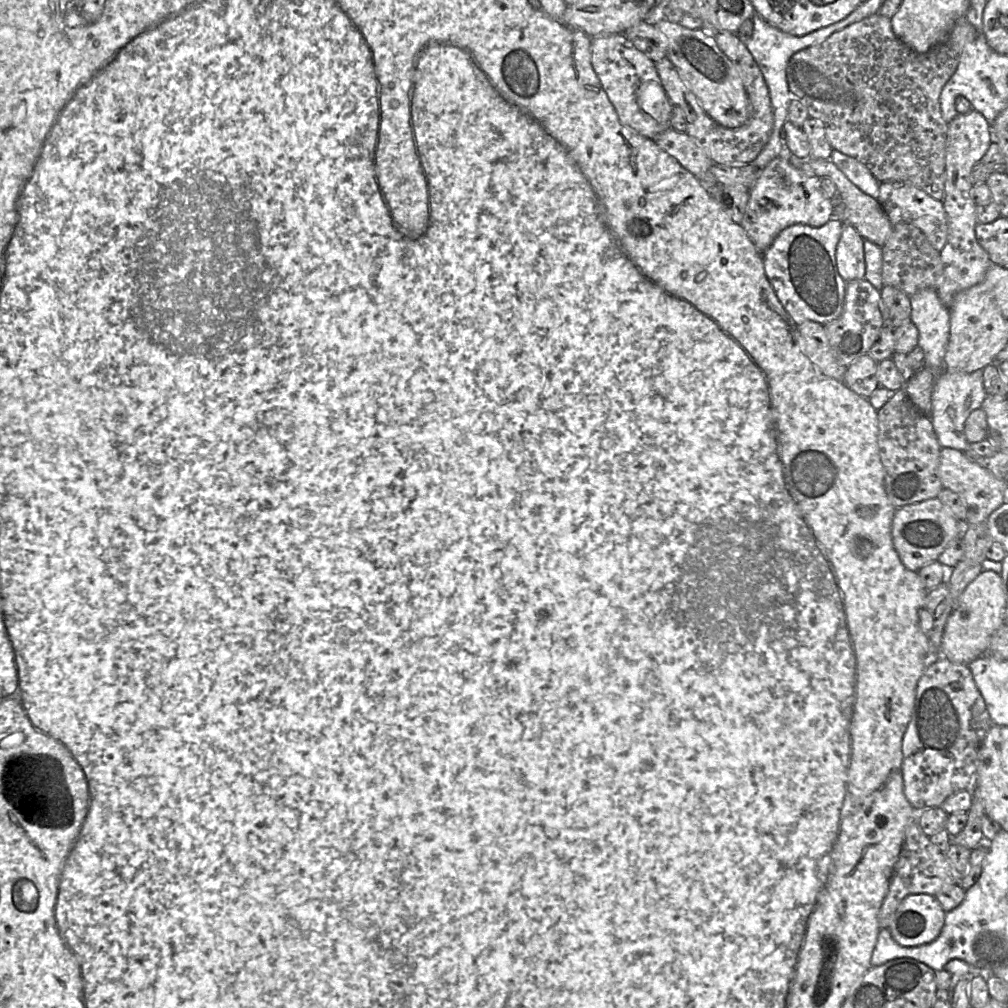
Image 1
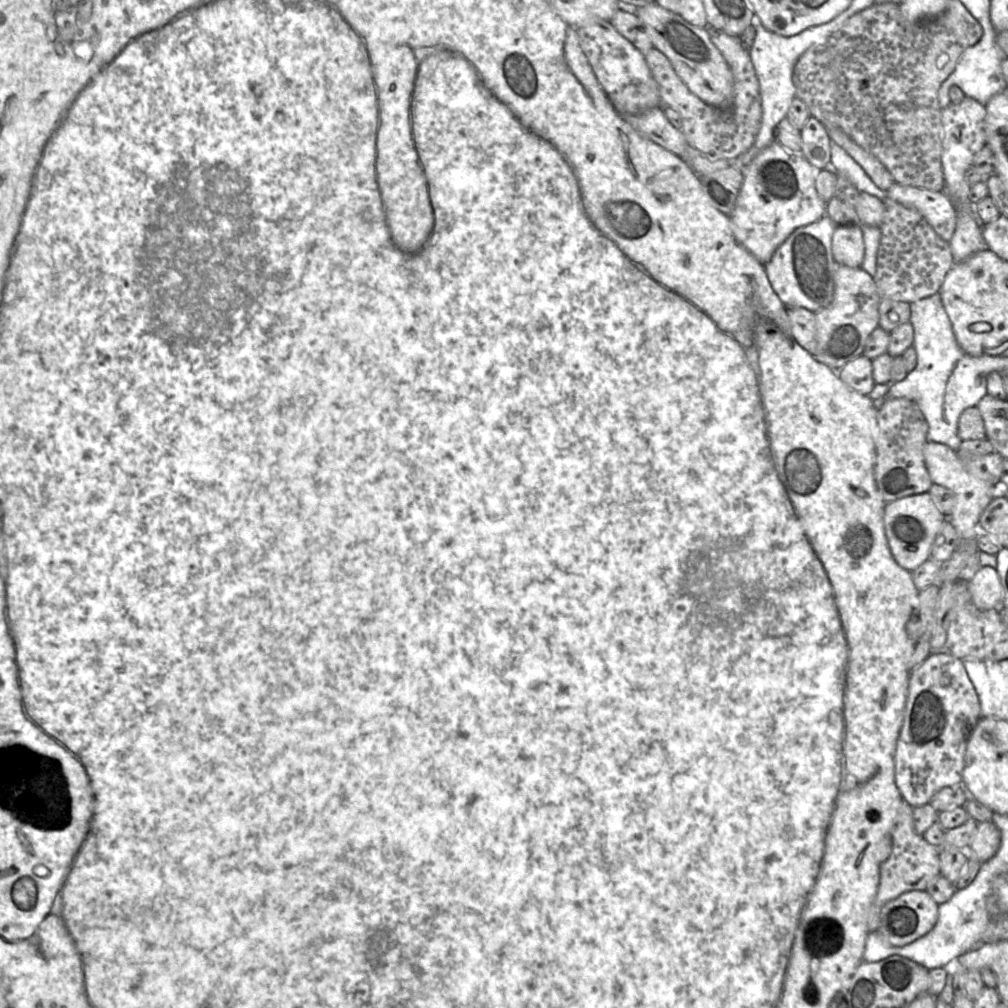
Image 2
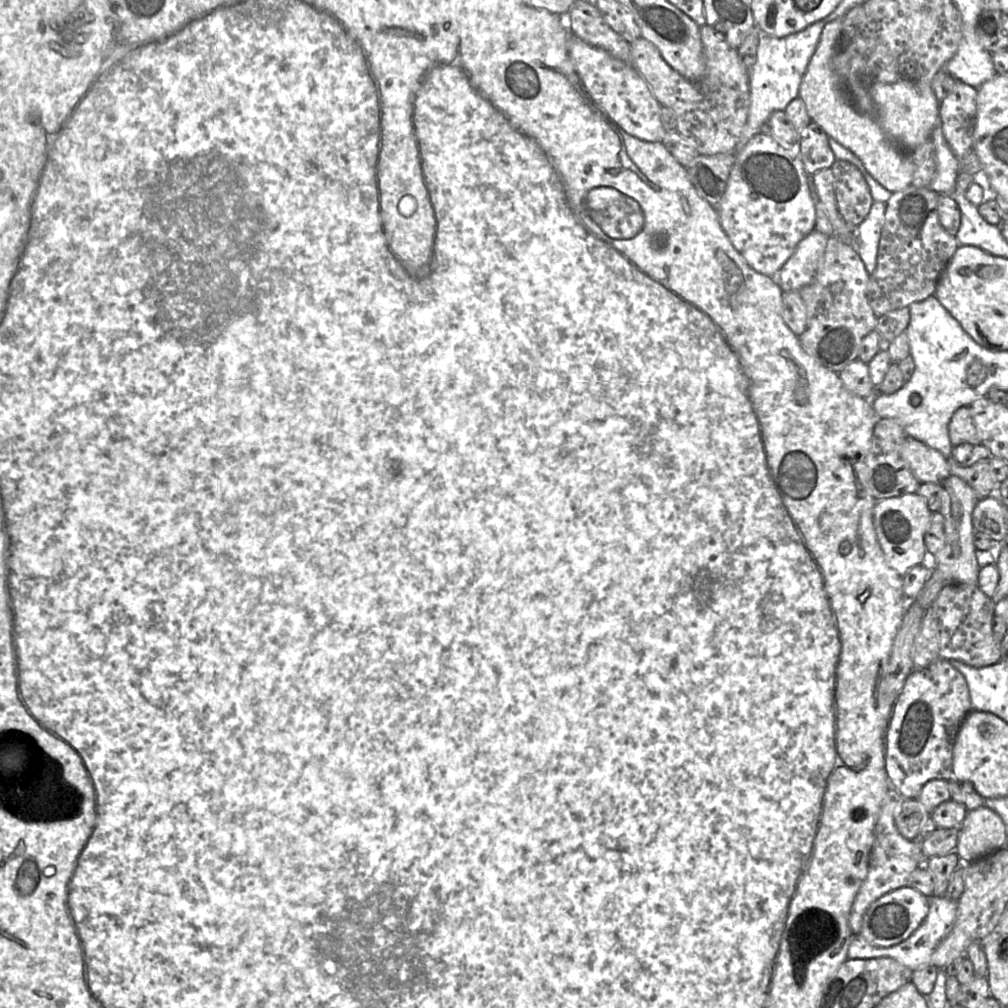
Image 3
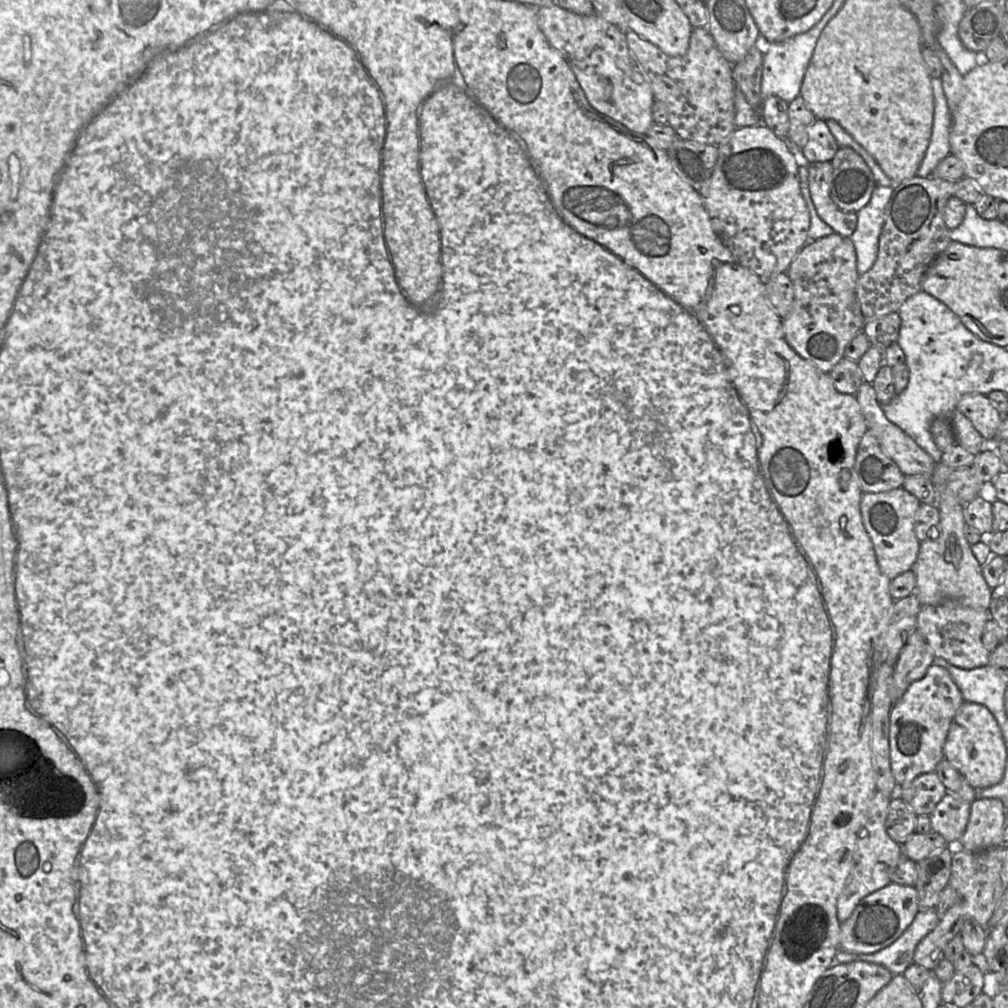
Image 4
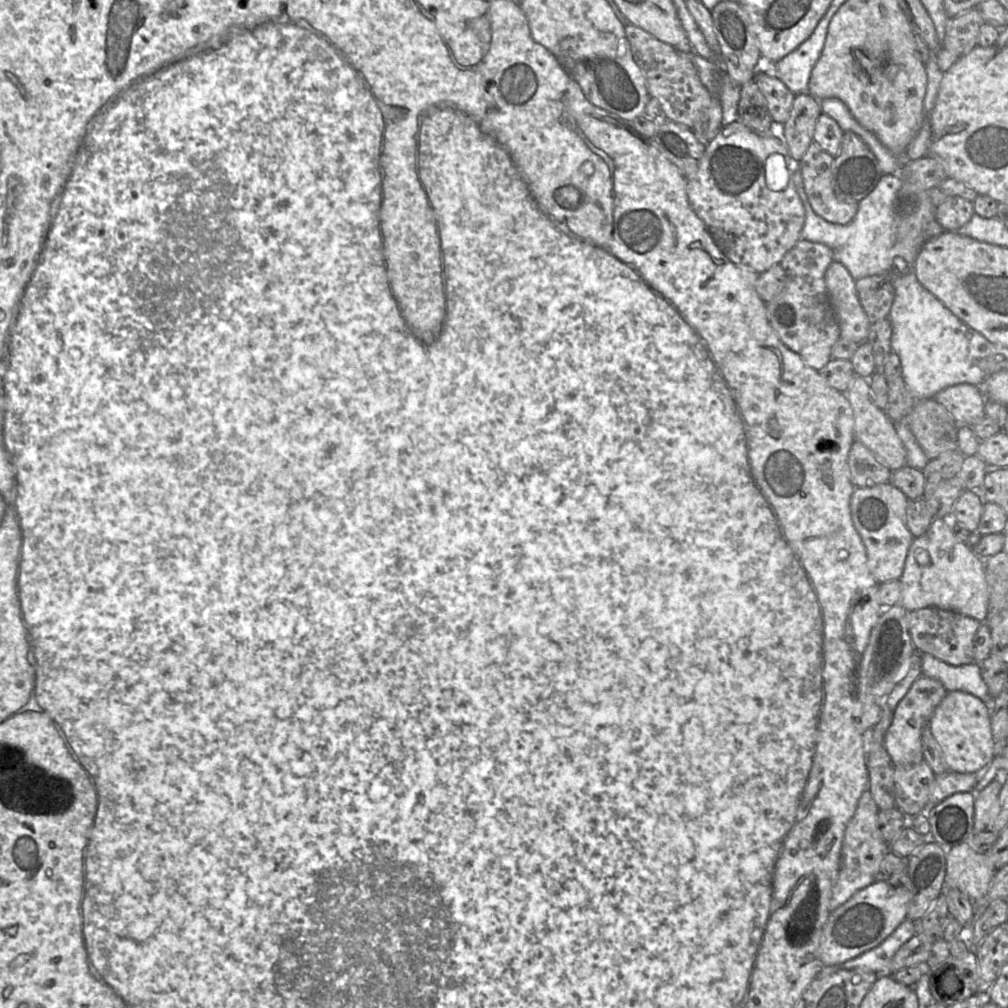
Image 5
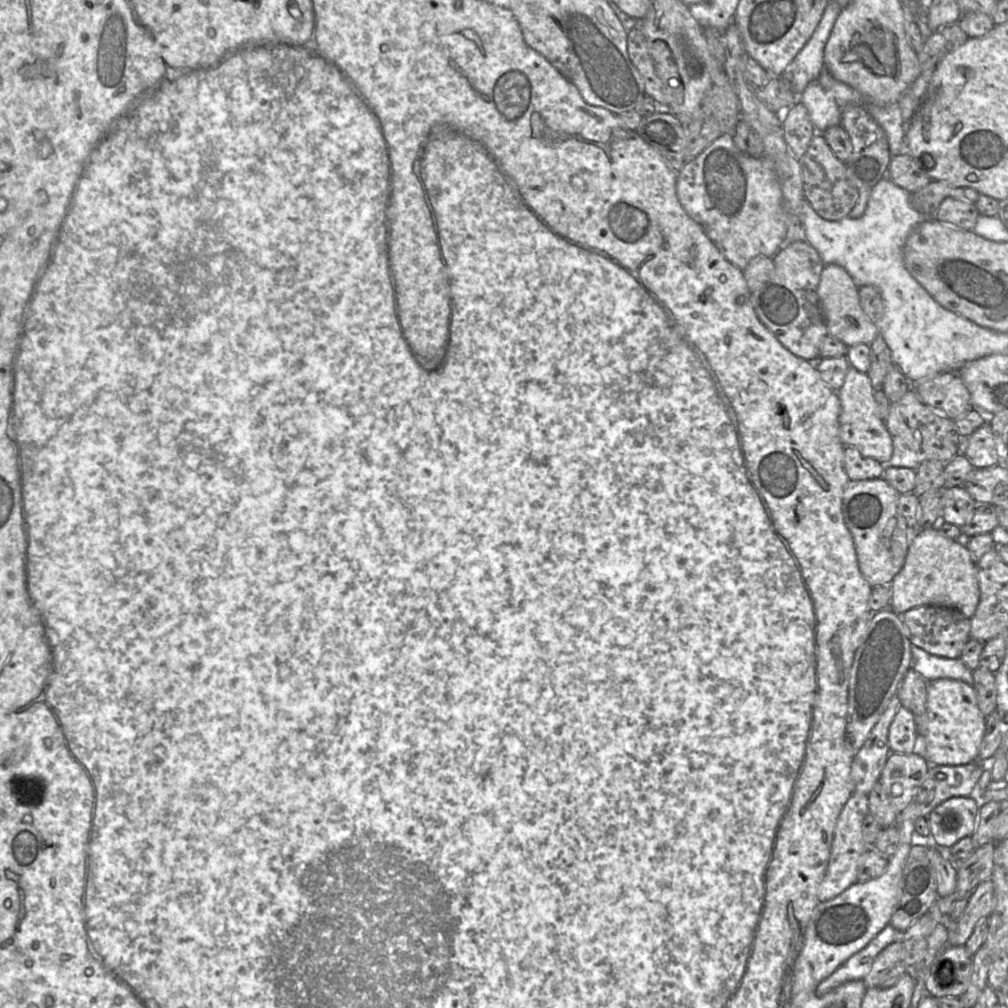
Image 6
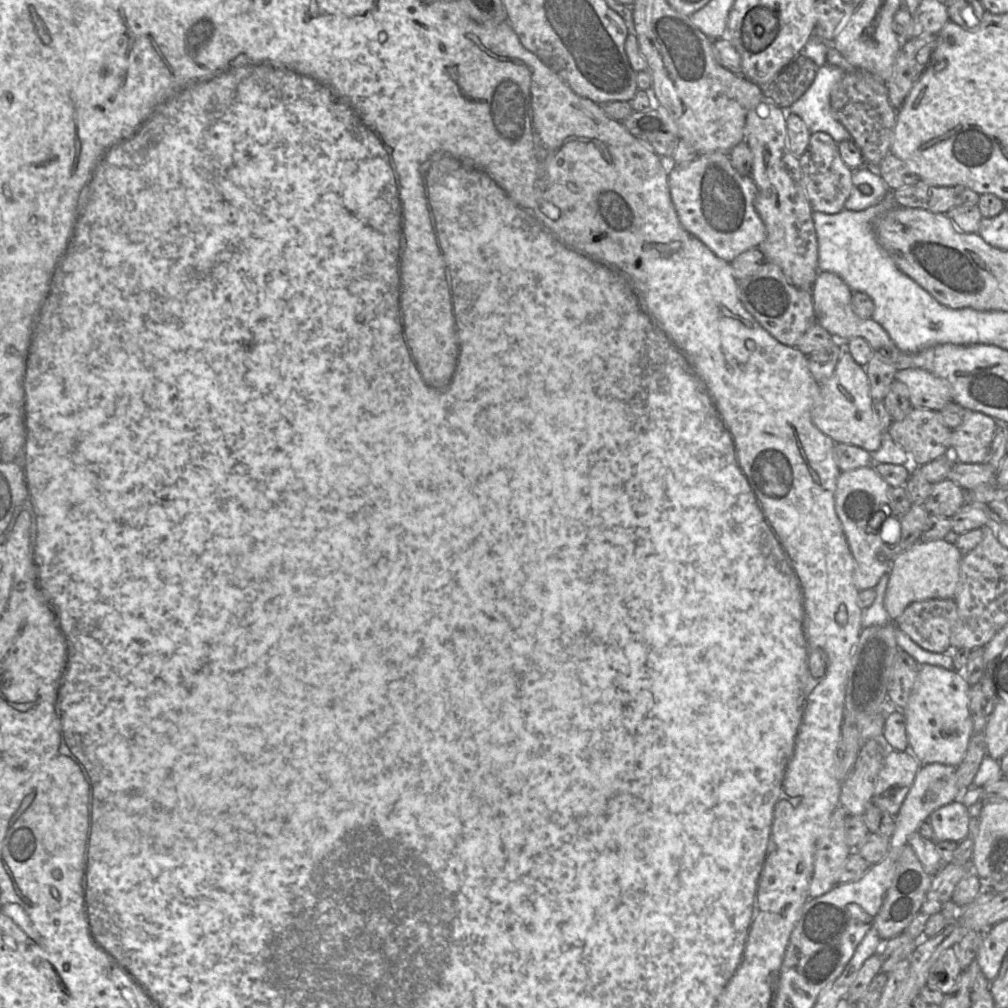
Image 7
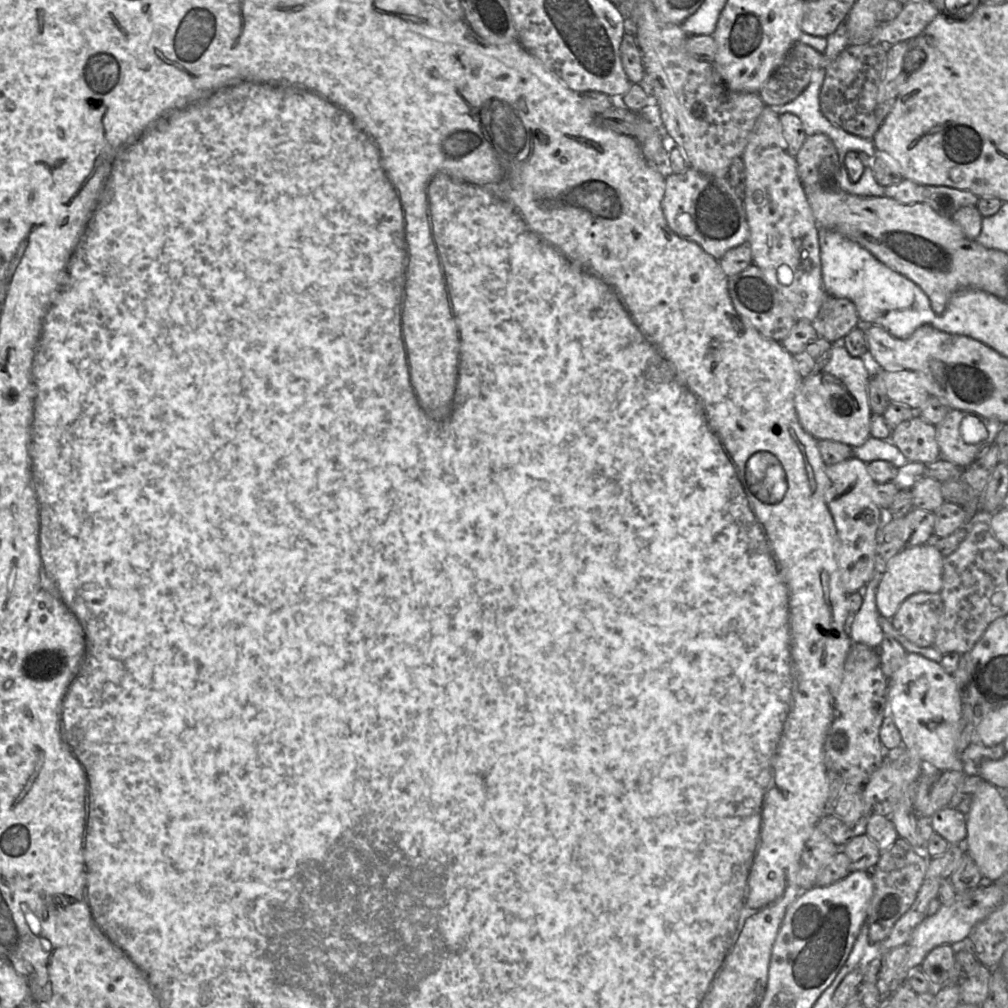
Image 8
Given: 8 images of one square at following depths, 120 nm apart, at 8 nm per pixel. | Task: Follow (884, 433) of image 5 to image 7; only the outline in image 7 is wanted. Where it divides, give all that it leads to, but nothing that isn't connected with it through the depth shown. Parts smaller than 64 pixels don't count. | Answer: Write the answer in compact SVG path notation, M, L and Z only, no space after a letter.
M845 348L832 376L819 383L819 397L811 412L815 426L835 443L855 445L868 452L878 450L884 432L873 410L874 400L870 394L866 368L857 364Z

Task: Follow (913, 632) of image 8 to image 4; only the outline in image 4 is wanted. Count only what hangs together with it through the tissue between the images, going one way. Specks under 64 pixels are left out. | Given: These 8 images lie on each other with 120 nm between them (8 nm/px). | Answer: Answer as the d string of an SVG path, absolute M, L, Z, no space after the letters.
M946 601L939 605L922 605L916 630L925 638L935 657L962 669L974 669L989 664L991 652L982 642L984 626L989 618L989 609L978 610L958 601Z

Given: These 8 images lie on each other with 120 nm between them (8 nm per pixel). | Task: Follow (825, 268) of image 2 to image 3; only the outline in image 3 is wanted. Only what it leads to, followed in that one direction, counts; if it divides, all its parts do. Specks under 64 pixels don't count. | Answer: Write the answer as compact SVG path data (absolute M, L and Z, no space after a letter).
M813 230L799 242L775 277L783 292L800 291L813 281L828 239L825 234Z

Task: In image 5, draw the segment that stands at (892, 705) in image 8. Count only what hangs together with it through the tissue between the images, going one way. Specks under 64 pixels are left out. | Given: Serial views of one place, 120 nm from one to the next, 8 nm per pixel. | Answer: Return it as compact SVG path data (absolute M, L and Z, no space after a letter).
M947 691L929 720L930 730L939 744L949 771L976 774L989 766L997 754L991 725L989 705L962 691Z

